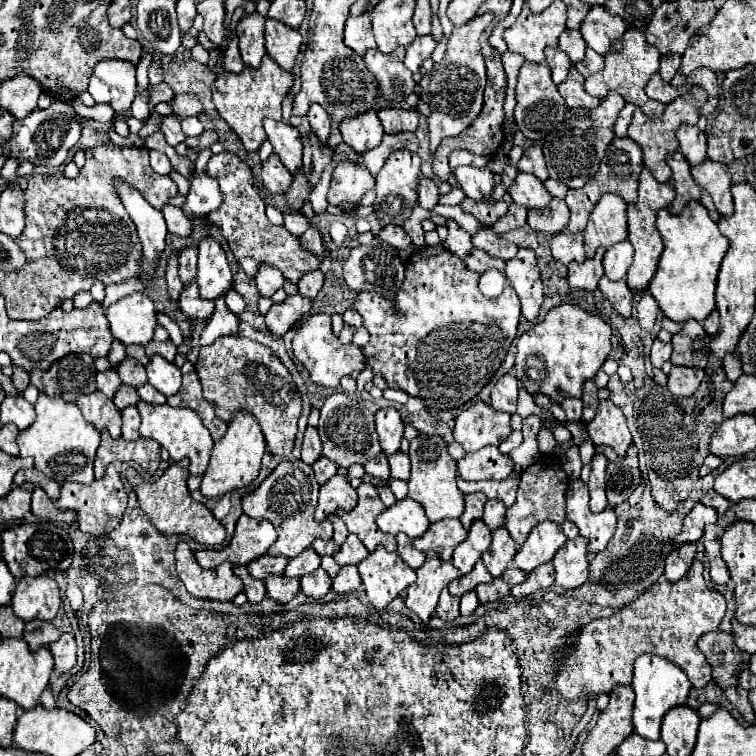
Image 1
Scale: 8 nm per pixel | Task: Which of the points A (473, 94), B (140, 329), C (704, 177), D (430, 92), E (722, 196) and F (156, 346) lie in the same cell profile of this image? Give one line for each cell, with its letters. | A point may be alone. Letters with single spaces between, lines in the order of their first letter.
A D
B
C E
F

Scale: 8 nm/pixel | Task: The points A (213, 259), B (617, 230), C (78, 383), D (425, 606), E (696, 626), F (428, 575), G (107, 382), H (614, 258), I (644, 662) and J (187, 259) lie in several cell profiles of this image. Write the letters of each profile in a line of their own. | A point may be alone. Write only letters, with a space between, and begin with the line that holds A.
A
B
C
D F
E
G
H
I
J

